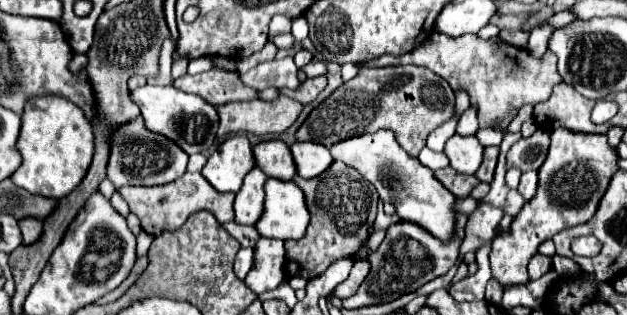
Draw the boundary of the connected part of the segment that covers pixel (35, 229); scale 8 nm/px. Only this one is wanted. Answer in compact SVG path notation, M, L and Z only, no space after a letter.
M21 218L19 228L23 232L23 244L35 242L41 236L41 226L43 226L41 218Z

